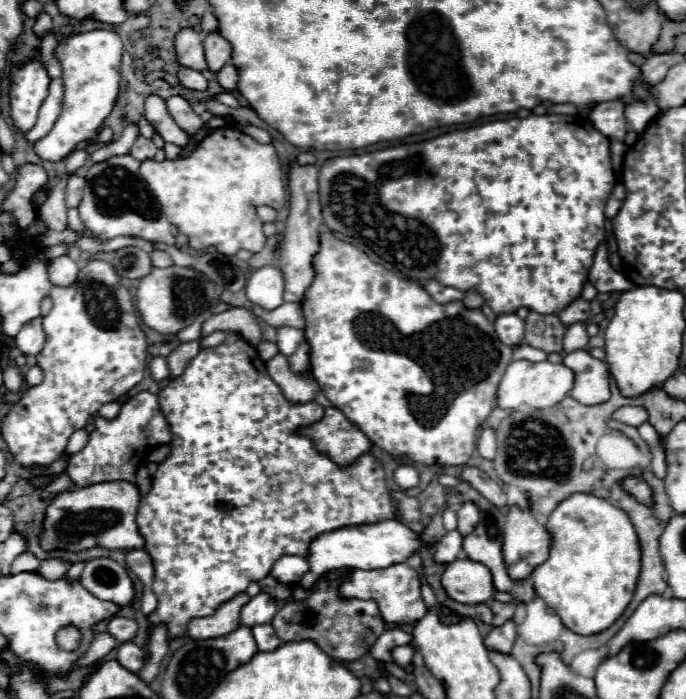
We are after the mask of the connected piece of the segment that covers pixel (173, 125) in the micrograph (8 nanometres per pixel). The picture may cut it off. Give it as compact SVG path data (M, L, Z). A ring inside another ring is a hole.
M157 94L147 96L147 100L145 100L145 116L153 124L153 128L163 136L165 142L173 142L177 146L189 146L189 144L197 142L193 134L189 134L189 132L185 132L183 128L177 126L177 122L167 112L165 100L161 96L157 96Z

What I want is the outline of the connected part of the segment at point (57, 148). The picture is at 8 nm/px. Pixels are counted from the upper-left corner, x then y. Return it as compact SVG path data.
M89 30L83 34L71 34L57 42L55 58L63 70L63 106L53 130L35 144L35 152L41 160L59 162L67 158L79 142L89 142L97 136L99 126L107 118L107 90L119 90L119 66L121 62L101 62L101 30Z

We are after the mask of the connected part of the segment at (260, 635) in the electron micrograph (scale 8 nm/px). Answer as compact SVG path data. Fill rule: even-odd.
M271 624L253 626L253 636L255 636L255 640L257 640L259 650L275 650L275 648L281 646L281 640L275 636Z

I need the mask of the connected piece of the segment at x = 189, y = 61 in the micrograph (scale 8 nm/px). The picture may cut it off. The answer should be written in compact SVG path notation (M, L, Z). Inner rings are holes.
M185 28L177 34L175 48L177 48L177 58L183 66L193 68L193 70L207 70L207 60L203 54L203 34L195 32L191 28Z

